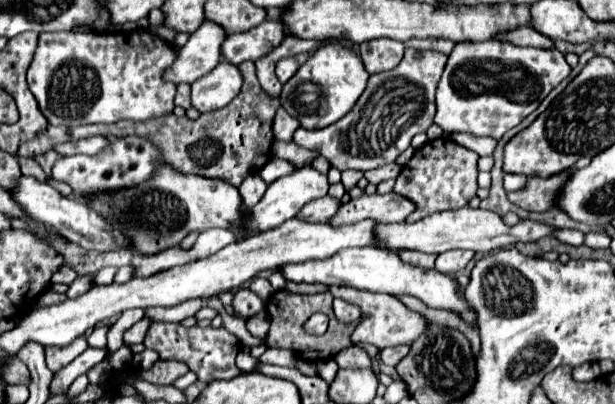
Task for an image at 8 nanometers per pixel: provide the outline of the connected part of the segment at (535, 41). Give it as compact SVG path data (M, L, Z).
M520 27L518 31L508 31L504 35L498 35L498 39L522 45L522 47L540 47L540 49L552 49L554 41L548 39L546 35L534 31L532 27Z

